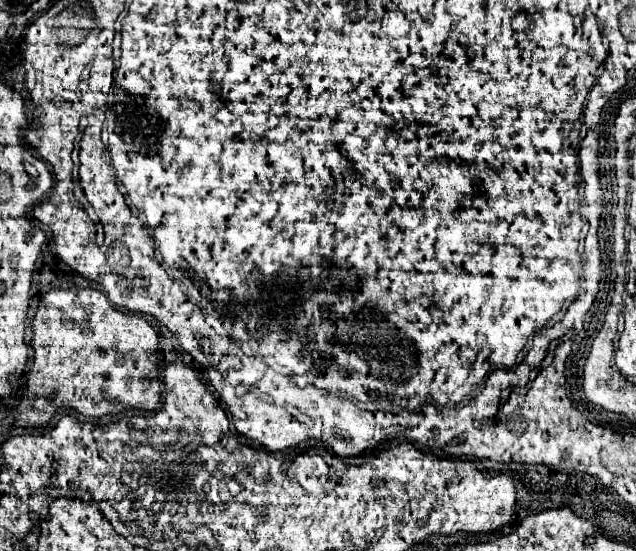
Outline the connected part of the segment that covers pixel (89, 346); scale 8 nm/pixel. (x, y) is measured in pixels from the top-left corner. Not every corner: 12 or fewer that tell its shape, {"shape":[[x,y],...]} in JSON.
{"shape":[[98,290],[44,294],[28,392],[104,416],[162,401],[159,339]]}

